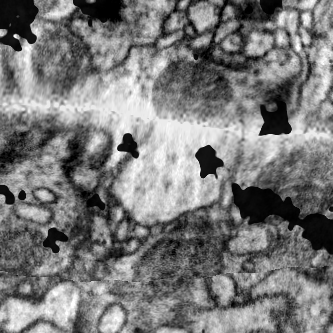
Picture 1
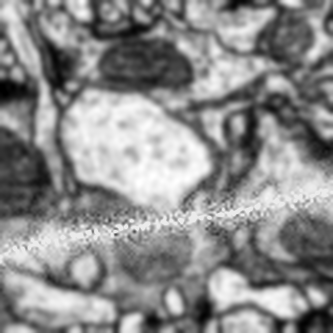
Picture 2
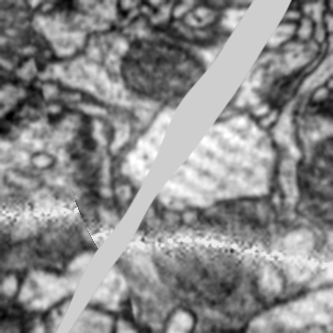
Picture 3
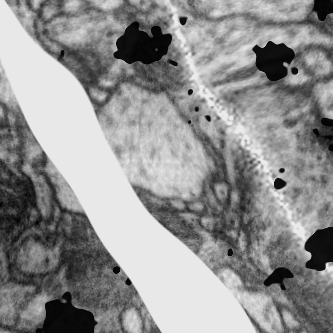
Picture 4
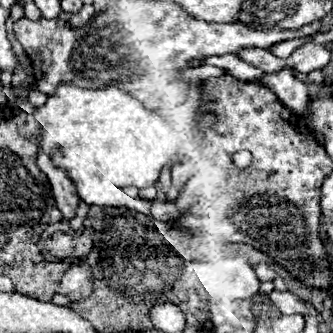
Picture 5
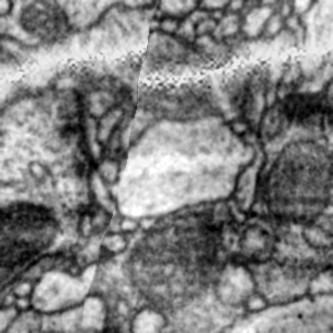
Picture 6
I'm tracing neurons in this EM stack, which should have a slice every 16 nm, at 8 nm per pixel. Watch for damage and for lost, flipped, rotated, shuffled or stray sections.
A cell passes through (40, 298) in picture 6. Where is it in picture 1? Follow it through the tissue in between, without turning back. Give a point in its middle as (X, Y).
(60, 305)

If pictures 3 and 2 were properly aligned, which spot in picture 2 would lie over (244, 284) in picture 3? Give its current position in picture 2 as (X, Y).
(115, 268)

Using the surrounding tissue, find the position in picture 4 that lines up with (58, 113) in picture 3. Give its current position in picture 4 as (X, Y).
(287, 84)

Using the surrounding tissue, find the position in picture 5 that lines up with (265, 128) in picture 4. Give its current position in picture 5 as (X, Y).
(241, 114)

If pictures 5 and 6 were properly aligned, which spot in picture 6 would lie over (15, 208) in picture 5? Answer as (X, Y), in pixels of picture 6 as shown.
(293, 199)

